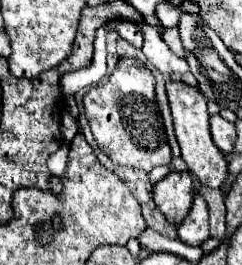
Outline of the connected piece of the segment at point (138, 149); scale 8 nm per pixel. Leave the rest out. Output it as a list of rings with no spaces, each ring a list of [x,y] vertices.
[[[120,59],[110,79],[92,87],[84,95],[84,111],[100,151],[104,151],[116,165],[152,171],[158,165],[170,163],[172,153],[166,141],[162,119],[158,117],[154,77],[144,65],[136,63],[134,59]]]

